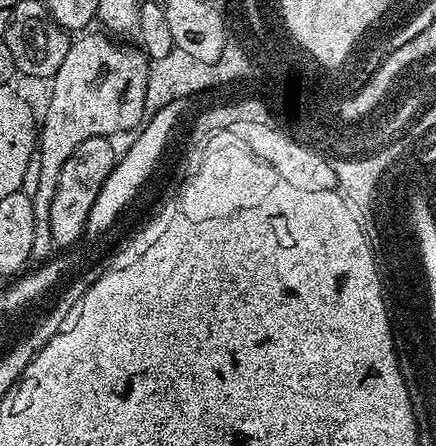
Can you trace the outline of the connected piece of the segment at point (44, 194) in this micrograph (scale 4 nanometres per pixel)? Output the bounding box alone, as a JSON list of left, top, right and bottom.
[30,34,150,224]

